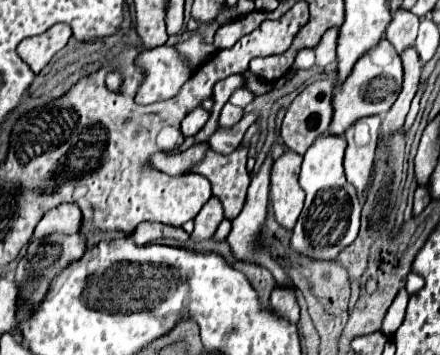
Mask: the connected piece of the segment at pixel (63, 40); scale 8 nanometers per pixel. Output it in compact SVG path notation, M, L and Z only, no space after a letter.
M58 23L40 35L23 39L17 47L17 52L22 59L30 59L32 71L38 74L42 67L68 43L68 39L70 27L66 23Z

